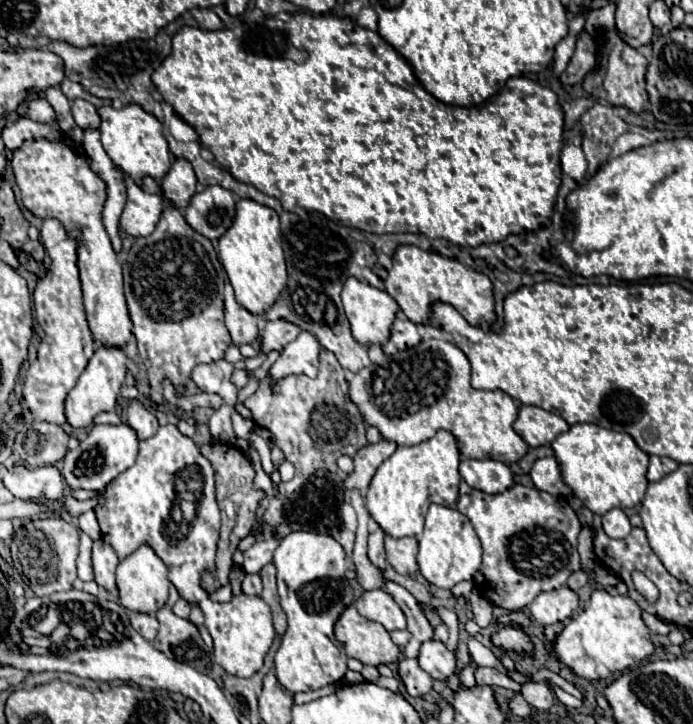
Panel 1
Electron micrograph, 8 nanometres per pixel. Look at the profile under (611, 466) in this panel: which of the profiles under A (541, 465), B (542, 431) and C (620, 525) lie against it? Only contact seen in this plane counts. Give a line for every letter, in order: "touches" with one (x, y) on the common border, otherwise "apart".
A: touches (561, 475)
B: touches (559, 434)
C: touches (614, 508)

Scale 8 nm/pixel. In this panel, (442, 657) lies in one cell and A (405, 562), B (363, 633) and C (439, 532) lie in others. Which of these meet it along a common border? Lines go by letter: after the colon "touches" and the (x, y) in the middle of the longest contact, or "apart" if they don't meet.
A: apart
B: apart
C: apart

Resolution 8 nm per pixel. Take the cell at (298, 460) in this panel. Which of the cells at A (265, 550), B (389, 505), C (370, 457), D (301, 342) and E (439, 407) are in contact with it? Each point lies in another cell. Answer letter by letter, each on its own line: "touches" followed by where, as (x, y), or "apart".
A: apart
B: apart
C: touches (359, 449)
D: touches (297, 374)
E: touches (353, 401)

